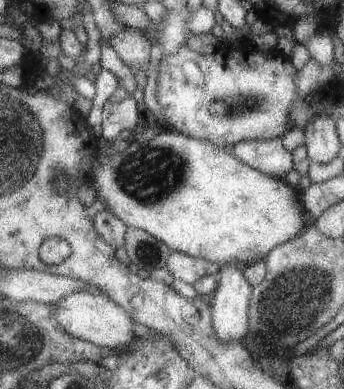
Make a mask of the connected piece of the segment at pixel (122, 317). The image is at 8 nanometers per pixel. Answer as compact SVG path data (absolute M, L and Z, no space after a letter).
M76 291L60 299L58 303L53 304L58 313L58 323L62 325L64 331L70 335L76 335L79 339L94 343L108 350L121 351L128 348L128 345L134 341L134 320L127 311L120 305L116 305L107 296L94 295L85 291Z

